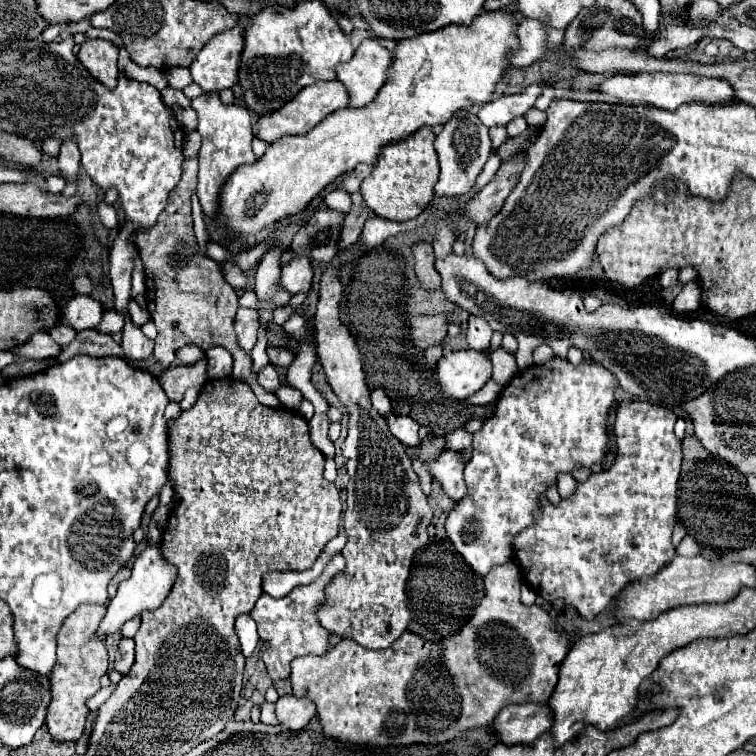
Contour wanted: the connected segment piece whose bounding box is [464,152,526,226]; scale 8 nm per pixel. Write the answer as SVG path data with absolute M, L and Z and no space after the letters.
M518 152L510 160L502 162L502 166L494 174L494 178L466 206L464 216L468 216L478 226L488 222L502 208L502 204L506 202L506 198L514 190L514 184L518 184L518 176L520 176L520 172L524 168L524 162L526 162L524 152Z

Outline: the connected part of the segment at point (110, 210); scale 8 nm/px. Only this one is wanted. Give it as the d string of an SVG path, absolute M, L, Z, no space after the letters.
M102 202L102 204L98 206L98 216L100 216L102 224L104 224L108 230L112 230L112 228L118 226L118 214L116 214L116 208L114 208L112 204Z

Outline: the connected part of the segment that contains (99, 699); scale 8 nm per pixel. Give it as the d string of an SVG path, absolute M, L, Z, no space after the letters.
M110 684L110 686L106 686L106 688L100 688L100 690L90 698L90 700L86 700L86 702L88 702L88 706L90 706L92 710L98 710L98 708L100 708L100 704L110 696L110 692L114 692L114 688L116 688L114 684Z

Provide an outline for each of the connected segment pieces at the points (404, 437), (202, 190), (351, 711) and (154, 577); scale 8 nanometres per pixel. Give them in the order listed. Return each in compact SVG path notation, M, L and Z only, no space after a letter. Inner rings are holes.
M394 412L384 414L384 418L386 418L386 422L388 422L388 430L392 432L392 436L398 438L404 446L416 448L416 446L422 444L420 436L418 436L418 422L414 422L414 420L408 418L408 416L394 414Z
M202 94L200 98L192 100L192 108L198 112L198 132L202 134L202 148L198 152L200 158L200 172L198 172L198 198L202 204L202 212L206 218L216 220L220 210L220 190L232 174L242 164L252 164L256 160L252 152L252 126L250 114L246 108L236 104L222 104L218 94Z
M514 560L498 566L498 568L490 568L490 572L484 576L485 596L480 603L475 606L470 613L470 617L460 632L456 632L454 636L444 638L444 642L430 642L410 630L406 630L396 642L394 646L386 648L386 650L368 650L358 646L354 640L342 640L336 646L332 646L324 656L302 656L298 660L292 662L292 674L290 674L290 682L292 682L292 690L296 696L306 696L310 700L316 702L318 706L318 718L320 724L324 728L324 734L330 738L338 738L338 740L346 740L352 744L376 744L376 746L388 746L392 742L398 744L440 744L440 742L448 742L452 738L456 738L460 732L466 732L470 728L480 728L486 726L494 720L494 716L498 716L498 712L508 706L508 704L524 704L524 702L548 702L548 698L554 692L554 686L558 682L558 668L562 664L562 660L566 658L566 652L570 650L570 640L566 640L566 636L578 636L576 632L558 632L552 624L552 616L540 608L540 606L524 606L520 602L520 586L522 586L522 574L518 572ZM420 704L422 708L422 728L418 726L418 716L416 714L416 706Z
M160 544L148 546L134 562L132 566L132 576L124 582L120 582L116 596L110 600L108 604L108 612L100 624L100 632L104 632L106 636L120 630L122 624L130 618L134 618L136 614L142 614L144 610L154 610L158 608L158 604L164 602L164 598L170 594L170 588L174 586L176 580L176 568L174 564L170 564L168 560L162 560L162 550Z

